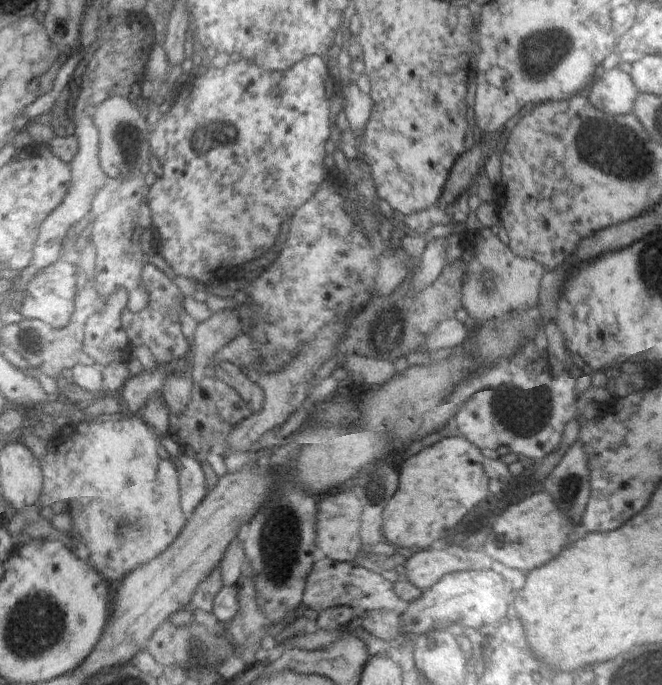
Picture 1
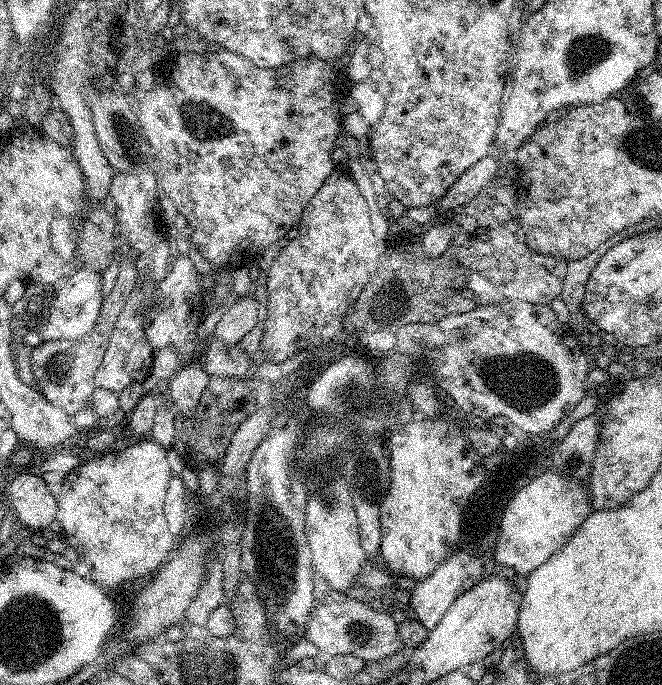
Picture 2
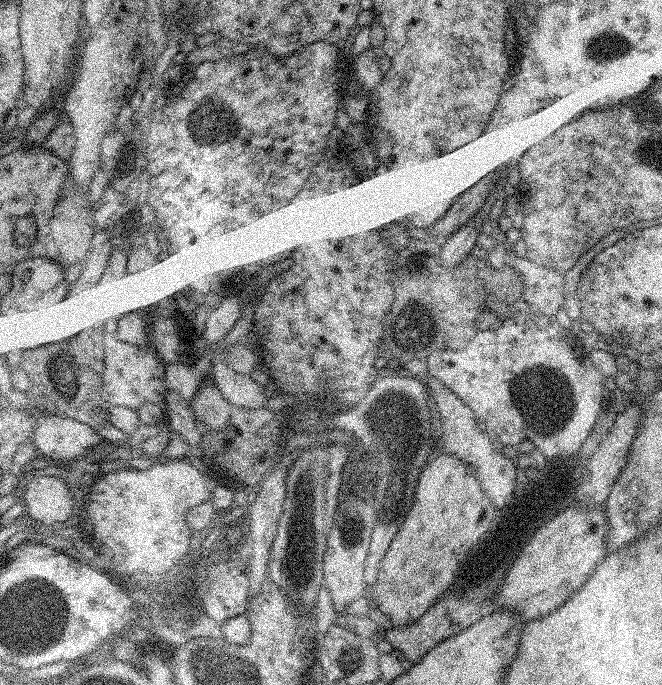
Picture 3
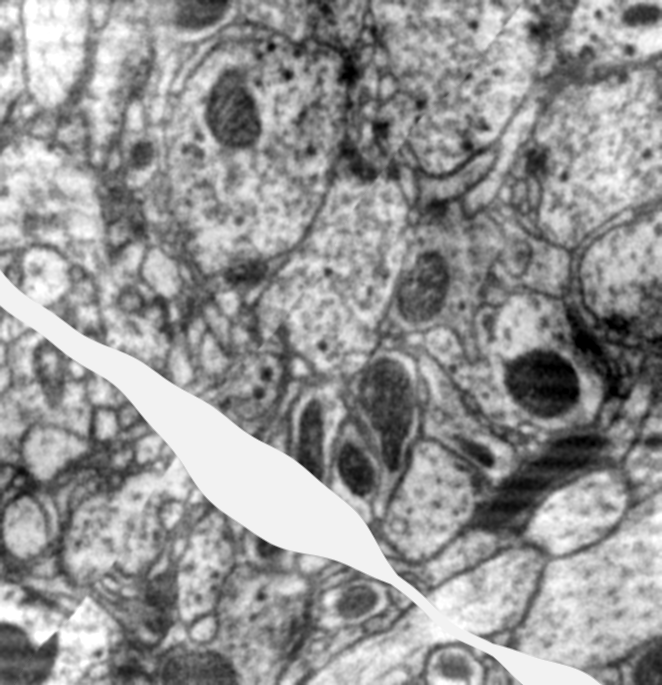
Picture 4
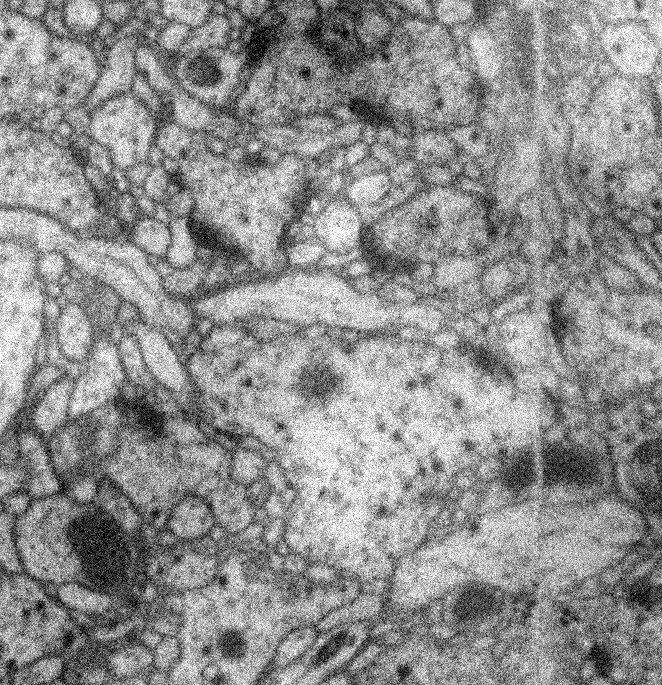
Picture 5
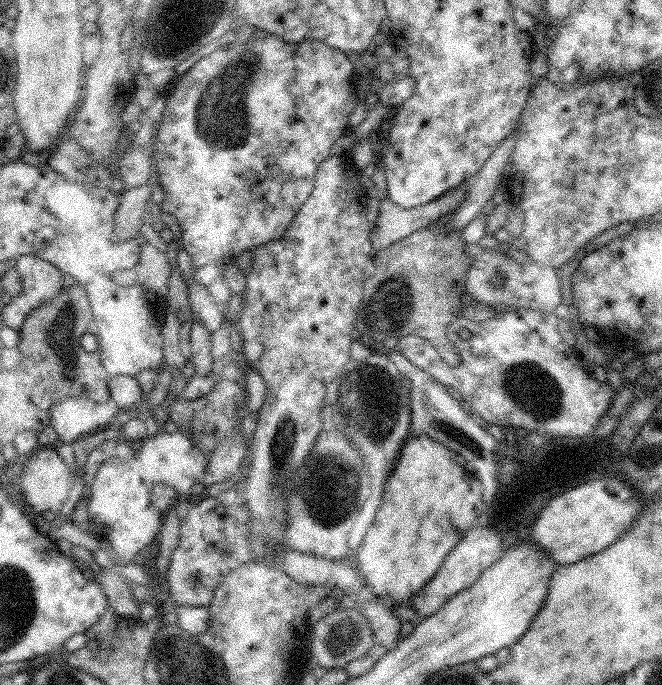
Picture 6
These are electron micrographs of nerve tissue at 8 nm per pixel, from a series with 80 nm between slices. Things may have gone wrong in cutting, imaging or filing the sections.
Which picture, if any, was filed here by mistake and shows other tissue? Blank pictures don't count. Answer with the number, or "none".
5

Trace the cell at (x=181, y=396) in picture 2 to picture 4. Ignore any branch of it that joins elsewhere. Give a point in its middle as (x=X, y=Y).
(x=214, y=362)

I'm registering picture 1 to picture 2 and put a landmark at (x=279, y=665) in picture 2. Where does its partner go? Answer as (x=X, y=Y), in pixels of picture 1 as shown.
(x=277, y=629)

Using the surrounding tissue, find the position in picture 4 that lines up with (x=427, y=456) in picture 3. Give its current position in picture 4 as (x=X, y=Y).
(x=412, y=432)

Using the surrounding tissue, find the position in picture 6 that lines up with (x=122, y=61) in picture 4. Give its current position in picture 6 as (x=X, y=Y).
(x=109, y=87)

